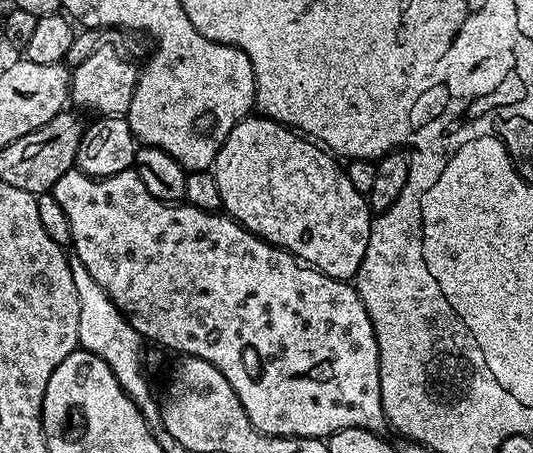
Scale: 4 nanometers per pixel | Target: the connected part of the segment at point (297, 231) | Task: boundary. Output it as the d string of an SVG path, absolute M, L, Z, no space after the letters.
M250 114L234 126L231 134L227 134L223 146L217 151L217 157L213 160L211 171L215 182L219 182L221 208L232 216L237 223L243 225L249 232L254 232L259 239L274 244L276 248L286 248L291 255L308 264L309 267L318 268L320 272L336 280L349 282L356 277L361 268L363 254L367 254L367 242L371 238L371 226L375 216L374 213L369 211L368 199L359 190L355 190L355 186L351 186L351 178L347 178L344 167L340 163L337 165L337 163L339 163L339 160L336 155L330 154L322 145L312 139L302 138L288 124L280 124L277 120L270 120L264 114Z

